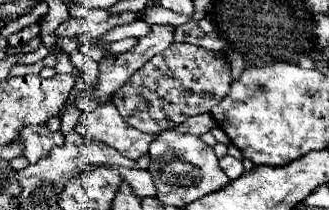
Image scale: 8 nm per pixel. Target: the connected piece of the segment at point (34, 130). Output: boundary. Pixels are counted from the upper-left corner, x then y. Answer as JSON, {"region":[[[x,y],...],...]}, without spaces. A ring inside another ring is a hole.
{"region":[[[45,125],[23,127],[19,131],[19,139],[23,143],[23,157],[29,163],[37,163],[41,157],[45,157],[51,151],[51,147],[65,143],[63,133],[51,133]]]}

